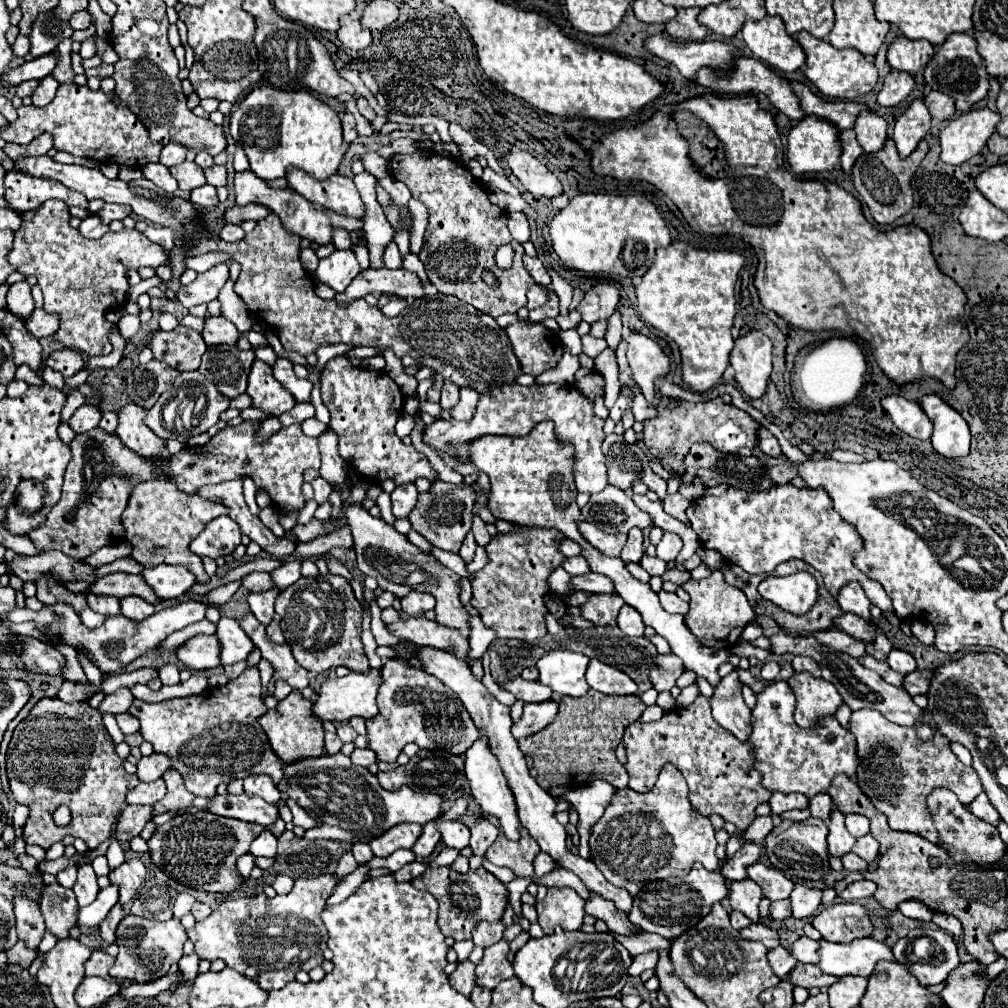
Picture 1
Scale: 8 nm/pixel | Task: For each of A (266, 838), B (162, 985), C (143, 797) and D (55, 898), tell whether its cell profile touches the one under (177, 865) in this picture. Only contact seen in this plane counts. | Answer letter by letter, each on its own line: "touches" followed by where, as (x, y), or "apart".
A: touches (255, 838)
B: apart
C: apart
D: apart

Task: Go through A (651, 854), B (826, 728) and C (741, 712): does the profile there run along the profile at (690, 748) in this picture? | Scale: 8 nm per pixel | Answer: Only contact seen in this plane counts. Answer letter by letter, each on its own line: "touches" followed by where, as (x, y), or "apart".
A: touches (685, 781)
B: touches (756, 769)
C: touches (722, 725)

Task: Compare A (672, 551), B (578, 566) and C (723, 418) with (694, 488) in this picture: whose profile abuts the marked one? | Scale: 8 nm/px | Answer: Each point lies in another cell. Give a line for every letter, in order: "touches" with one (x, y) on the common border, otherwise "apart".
A: apart
B: apart
C: touches (707, 443)

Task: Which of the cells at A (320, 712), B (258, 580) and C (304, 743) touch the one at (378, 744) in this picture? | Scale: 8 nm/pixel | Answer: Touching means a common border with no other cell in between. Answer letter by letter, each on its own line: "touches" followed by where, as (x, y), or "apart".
A: touches (377, 696)
B: apart
C: apart

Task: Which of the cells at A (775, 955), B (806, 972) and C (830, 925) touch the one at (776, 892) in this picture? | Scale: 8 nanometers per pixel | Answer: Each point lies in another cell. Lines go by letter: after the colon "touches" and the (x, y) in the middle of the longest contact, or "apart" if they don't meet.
A: apart
B: apart
C: apart

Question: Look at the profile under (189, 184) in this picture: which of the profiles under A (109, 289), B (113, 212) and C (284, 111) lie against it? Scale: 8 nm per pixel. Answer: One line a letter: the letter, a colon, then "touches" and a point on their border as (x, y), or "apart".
A: apart
B: apart
C: apart

